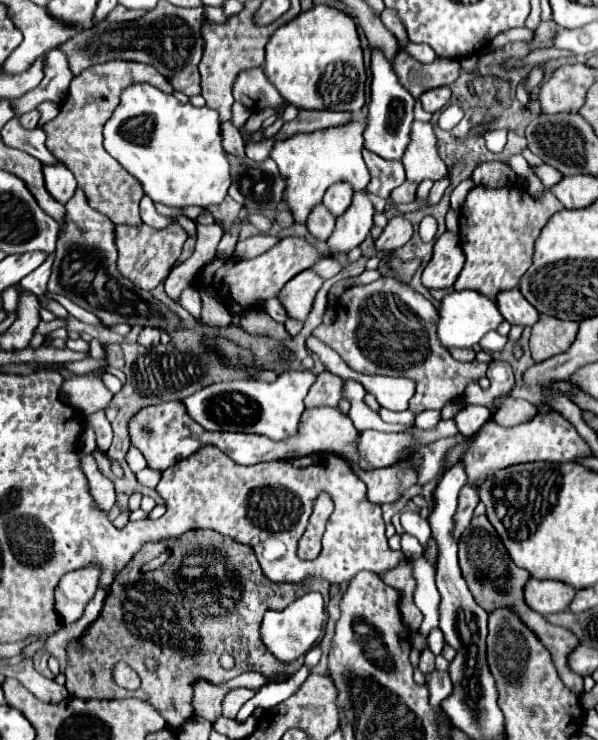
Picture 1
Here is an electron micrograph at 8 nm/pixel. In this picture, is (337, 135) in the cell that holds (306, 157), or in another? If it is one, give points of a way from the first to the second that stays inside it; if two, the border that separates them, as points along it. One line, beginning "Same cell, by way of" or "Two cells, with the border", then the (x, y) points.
Same cell, by way of (314, 160)

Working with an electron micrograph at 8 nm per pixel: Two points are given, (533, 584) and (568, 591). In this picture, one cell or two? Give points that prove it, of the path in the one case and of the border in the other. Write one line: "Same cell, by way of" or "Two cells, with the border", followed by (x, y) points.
Same cell, by way of (550, 590)

